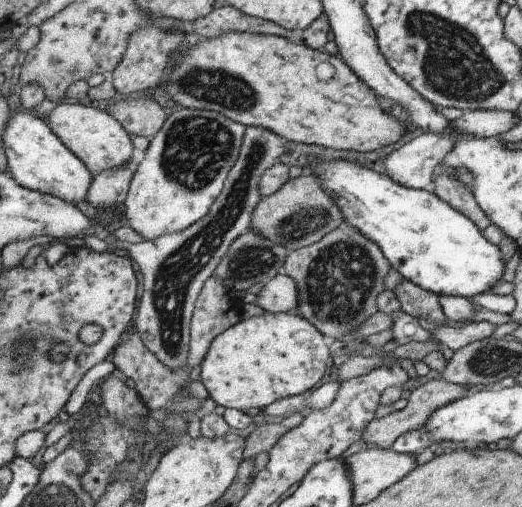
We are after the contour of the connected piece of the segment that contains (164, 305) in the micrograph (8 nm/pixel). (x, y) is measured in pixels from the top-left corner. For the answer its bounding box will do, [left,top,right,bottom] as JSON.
[119,126,285,371]

